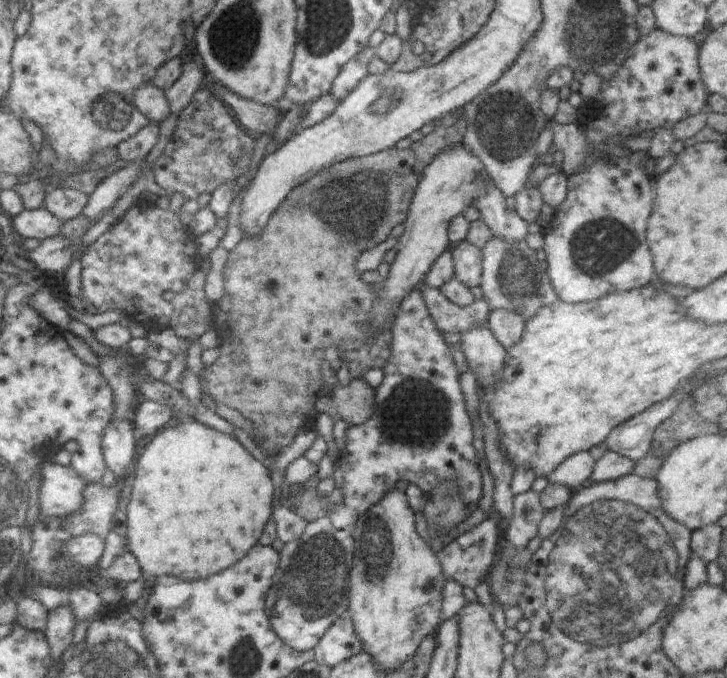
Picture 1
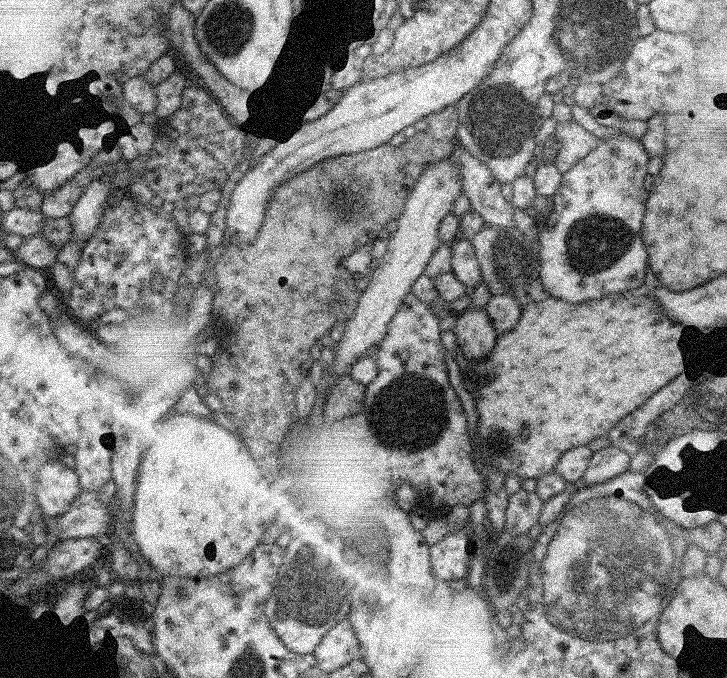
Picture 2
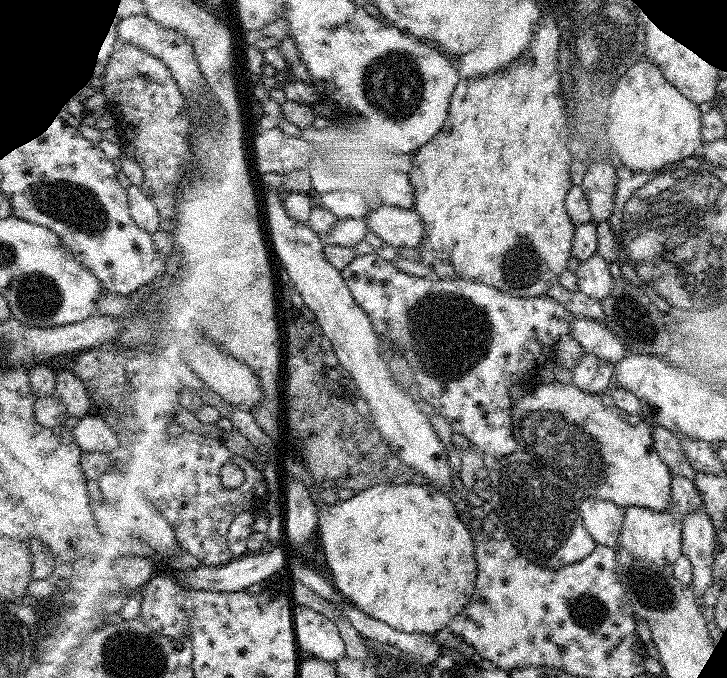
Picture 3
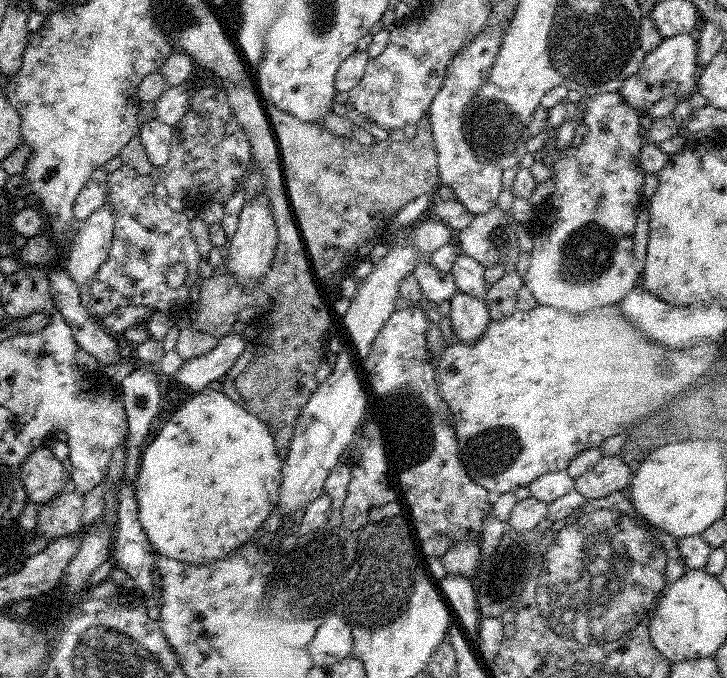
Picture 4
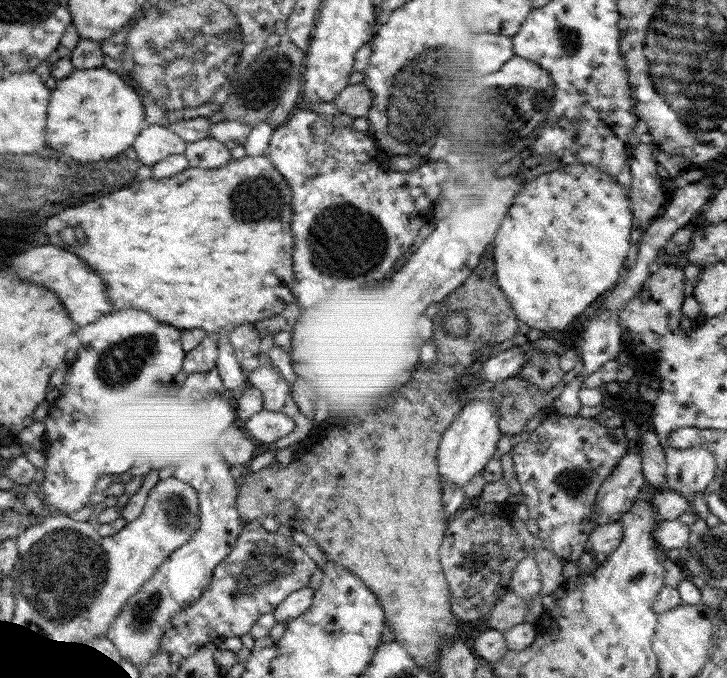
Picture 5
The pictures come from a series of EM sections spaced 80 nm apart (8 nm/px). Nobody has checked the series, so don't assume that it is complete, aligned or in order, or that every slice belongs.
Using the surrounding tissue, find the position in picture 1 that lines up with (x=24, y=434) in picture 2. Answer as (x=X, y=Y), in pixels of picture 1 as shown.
(x=19, y=431)

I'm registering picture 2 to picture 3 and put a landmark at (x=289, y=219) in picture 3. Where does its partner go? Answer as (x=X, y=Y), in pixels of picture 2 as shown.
(x=429, y=228)

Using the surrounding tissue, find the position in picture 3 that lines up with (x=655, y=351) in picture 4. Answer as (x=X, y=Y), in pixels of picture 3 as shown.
(x=518, y=81)

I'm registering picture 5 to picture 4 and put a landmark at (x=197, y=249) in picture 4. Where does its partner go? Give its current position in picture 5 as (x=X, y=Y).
(x=515, y=466)

